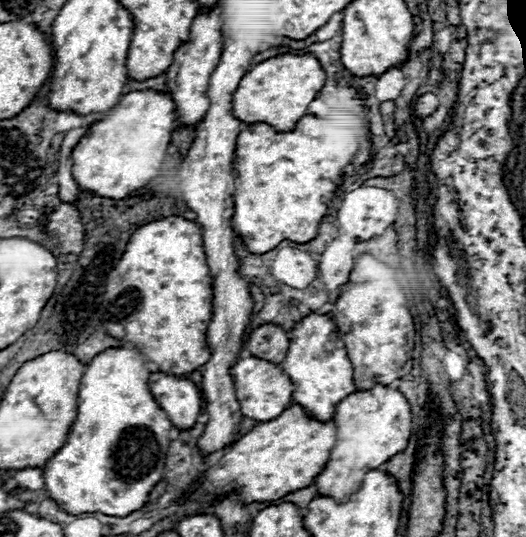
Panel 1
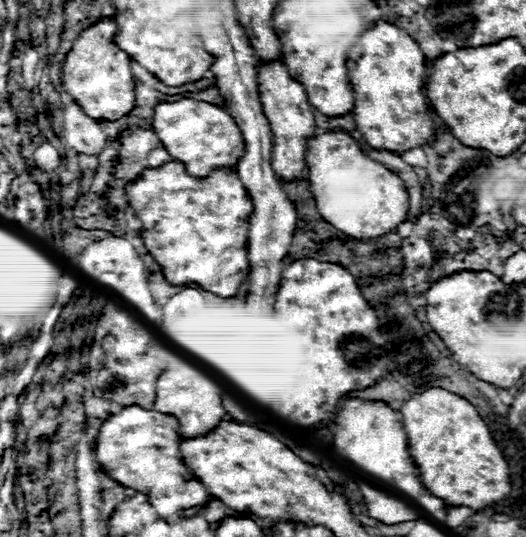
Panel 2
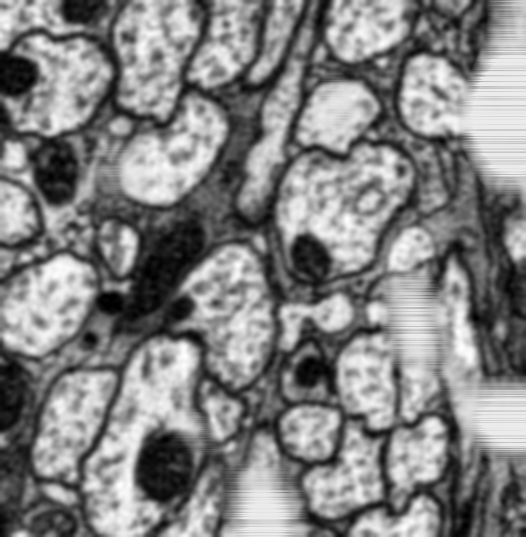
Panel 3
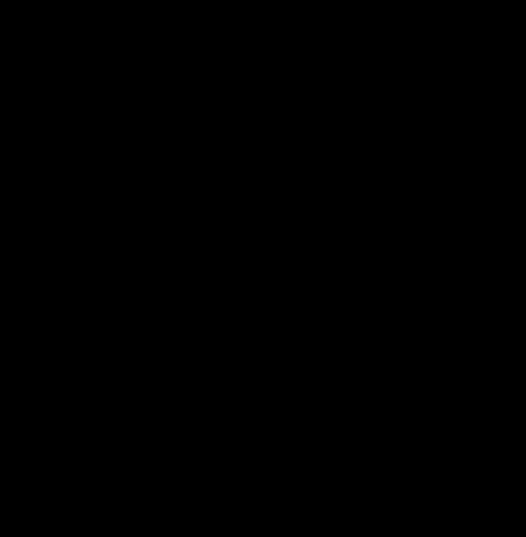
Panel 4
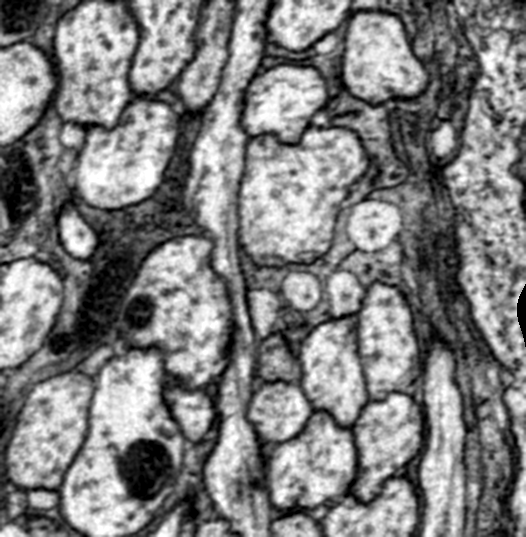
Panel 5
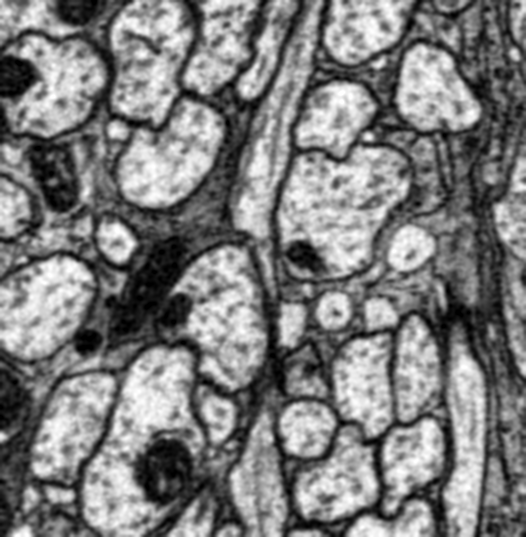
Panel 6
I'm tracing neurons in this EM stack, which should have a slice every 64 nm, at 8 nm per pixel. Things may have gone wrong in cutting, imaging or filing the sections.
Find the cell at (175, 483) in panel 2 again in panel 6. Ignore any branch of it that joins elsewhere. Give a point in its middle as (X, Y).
(410, 457)

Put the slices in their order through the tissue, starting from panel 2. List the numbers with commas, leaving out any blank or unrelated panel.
2, 1, 5, 6, 3

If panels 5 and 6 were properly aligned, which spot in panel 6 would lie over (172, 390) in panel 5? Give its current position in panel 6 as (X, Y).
(196, 397)

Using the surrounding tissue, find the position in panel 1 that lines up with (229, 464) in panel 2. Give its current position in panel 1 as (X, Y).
(284, 456)

